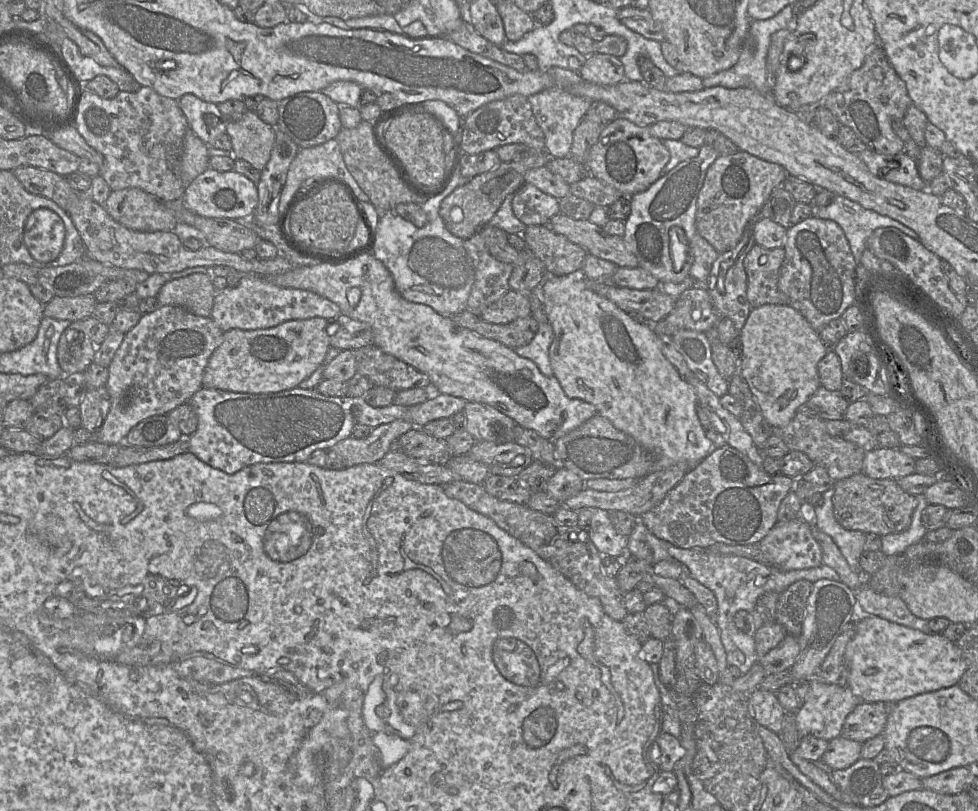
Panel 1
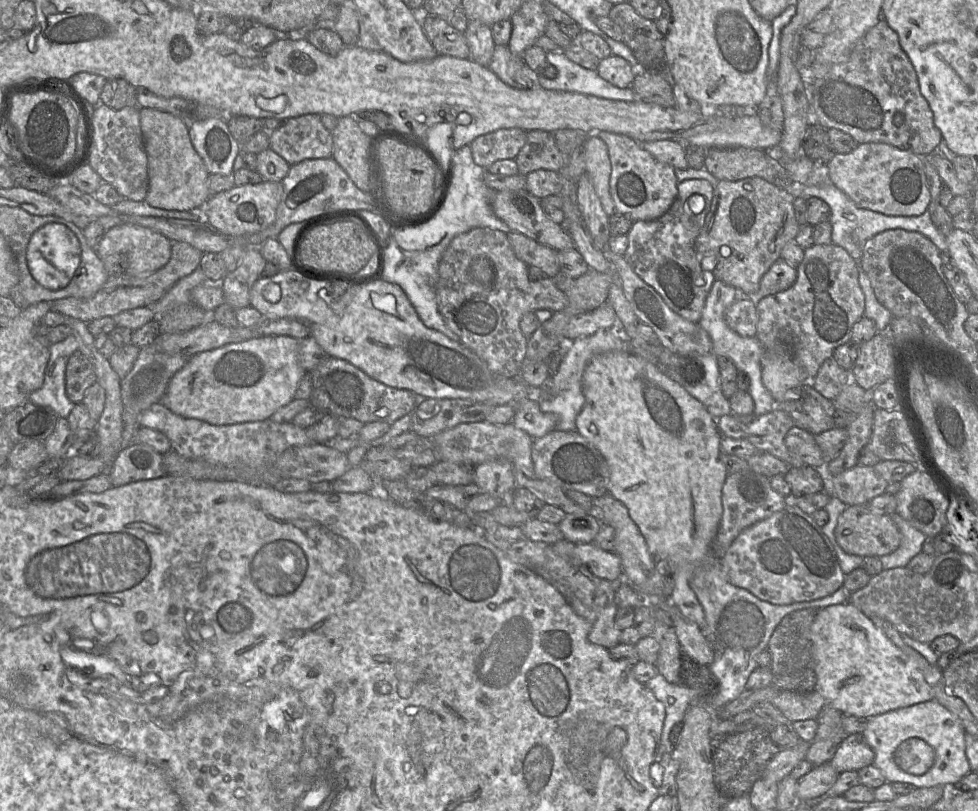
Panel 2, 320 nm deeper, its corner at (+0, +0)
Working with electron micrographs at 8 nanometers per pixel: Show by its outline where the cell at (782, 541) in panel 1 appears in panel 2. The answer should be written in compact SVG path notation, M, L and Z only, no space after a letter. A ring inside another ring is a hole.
M795 503L744 529L721 562L731 584L775 605L824 598L841 588L845 577L822 528Z

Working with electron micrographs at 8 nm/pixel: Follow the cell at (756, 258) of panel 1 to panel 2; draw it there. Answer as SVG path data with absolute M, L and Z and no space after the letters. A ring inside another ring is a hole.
M779 258L761 278L757 294L749 298L756 303L765 296L789 289L793 286L796 279L796 268L788 264L783 258Z

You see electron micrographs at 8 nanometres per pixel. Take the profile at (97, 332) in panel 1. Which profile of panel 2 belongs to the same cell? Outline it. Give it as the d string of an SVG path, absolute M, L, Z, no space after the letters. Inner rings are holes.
M78 349L69 358L66 366L66 394L76 403L81 403L86 390L97 380L92 363Z

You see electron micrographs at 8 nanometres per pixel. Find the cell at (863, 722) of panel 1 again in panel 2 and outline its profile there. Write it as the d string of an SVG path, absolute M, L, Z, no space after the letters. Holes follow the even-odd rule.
M862 733L847 735L840 743L829 762L838 774L858 771L873 764L874 751L865 741Z

